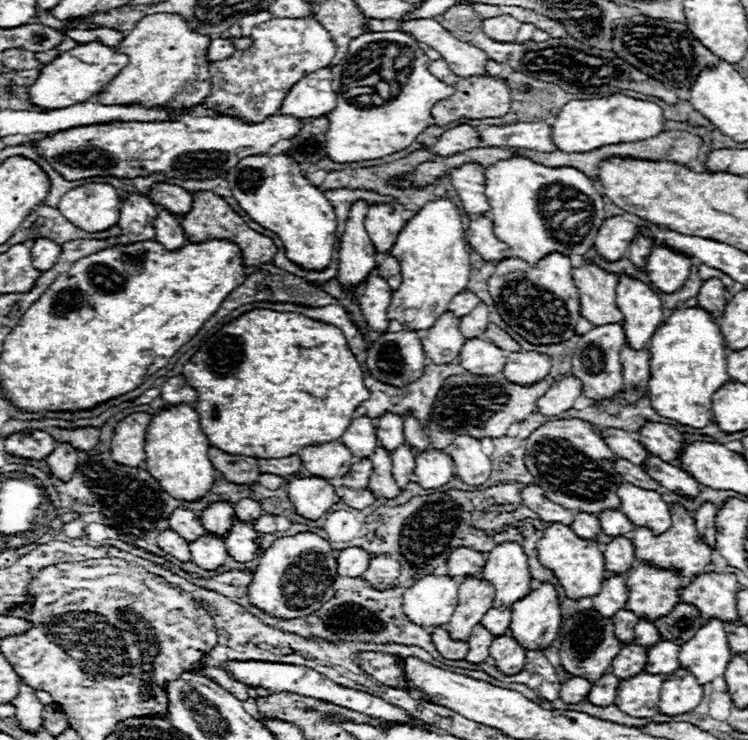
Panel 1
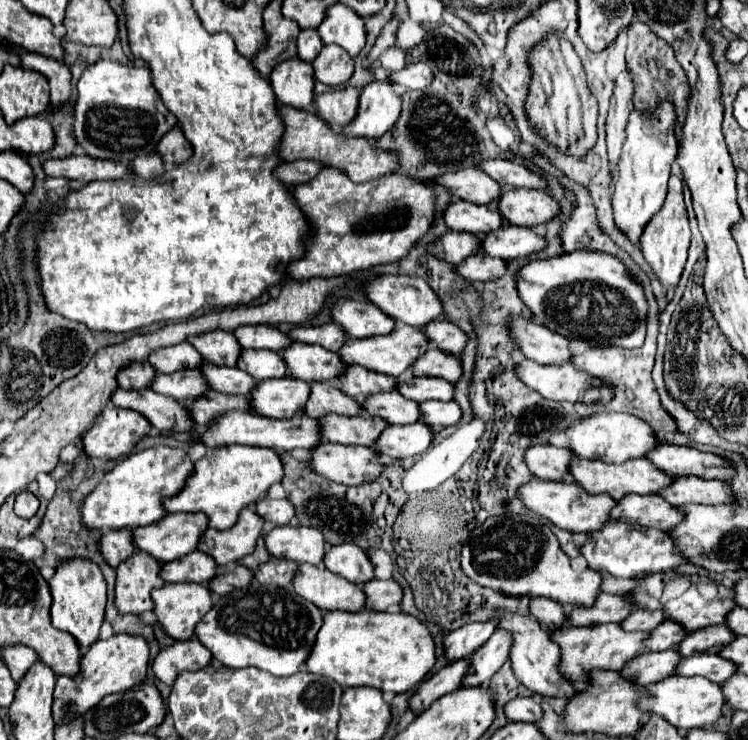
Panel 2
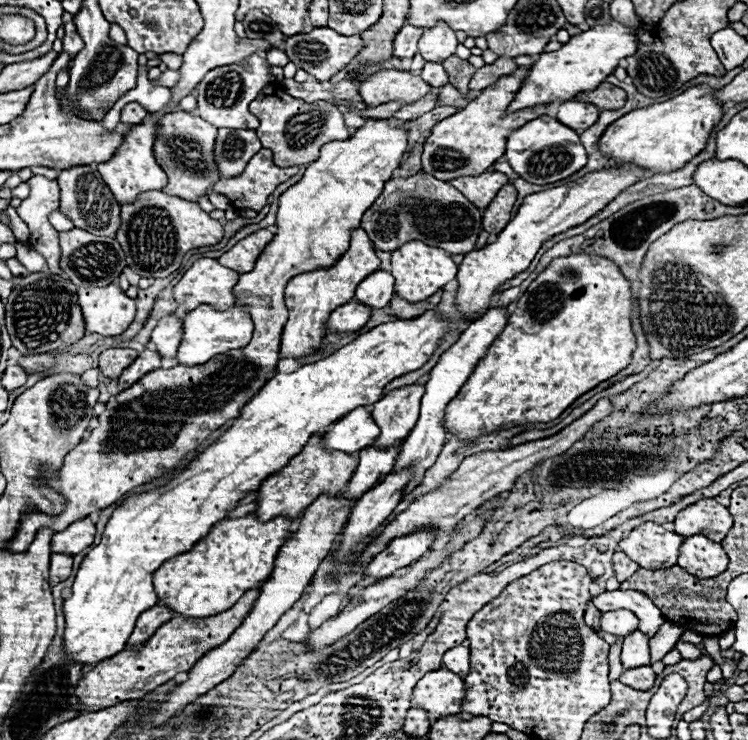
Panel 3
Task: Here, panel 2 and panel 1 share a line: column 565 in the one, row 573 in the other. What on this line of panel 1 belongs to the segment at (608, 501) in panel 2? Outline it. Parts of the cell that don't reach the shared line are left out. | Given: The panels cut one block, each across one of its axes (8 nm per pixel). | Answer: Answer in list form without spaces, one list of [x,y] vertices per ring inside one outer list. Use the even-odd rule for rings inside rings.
[[[500,544],[488,554],[482,578],[496,588],[494,608],[512,608],[514,602],[530,592],[532,576],[528,570],[528,558],[518,544]]]

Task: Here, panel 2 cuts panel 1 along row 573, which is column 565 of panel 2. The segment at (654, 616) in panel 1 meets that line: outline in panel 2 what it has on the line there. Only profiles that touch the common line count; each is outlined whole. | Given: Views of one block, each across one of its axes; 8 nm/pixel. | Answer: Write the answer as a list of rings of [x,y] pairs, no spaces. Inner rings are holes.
[[[602,624],[590,628],[576,628],[576,626],[562,626],[560,630],[552,632],[554,642],[562,648],[562,662],[560,672],[562,676],[578,690],[586,688],[590,682],[590,670],[622,670],[626,662],[634,660],[642,652],[642,642],[648,638],[648,632],[628,632],[622,630],[620,624]]]

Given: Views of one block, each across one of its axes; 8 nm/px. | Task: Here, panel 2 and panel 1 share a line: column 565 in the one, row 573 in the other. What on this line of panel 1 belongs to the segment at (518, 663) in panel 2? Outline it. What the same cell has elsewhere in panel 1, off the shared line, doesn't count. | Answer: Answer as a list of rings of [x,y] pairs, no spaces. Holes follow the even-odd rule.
[[[670,506],[674,512],[674,524],[670,532],[664,532],[662,536],[654,536],[648,528],[638,528],[632,536],[634,544],[634,558],[638,562],[646,562],[652,566],[658,566],[662,570],[676,570],[682,576],[698,576],[706,564],[710,564],[712,550],[708,544],[698,536],[694,528],[694,518],[682,508],[682,506]]]

